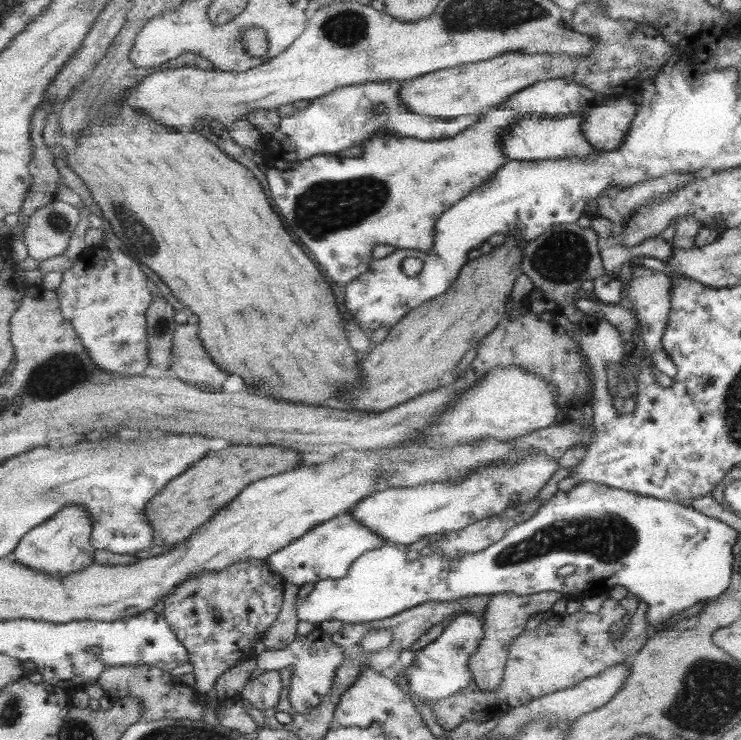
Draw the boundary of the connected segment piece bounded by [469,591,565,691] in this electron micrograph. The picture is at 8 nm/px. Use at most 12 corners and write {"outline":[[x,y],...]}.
{"outline":[[499,593],[484,614],[484,641],[469,659],[481,690],[505,677],[509,649],[538,612],[565,594]]}

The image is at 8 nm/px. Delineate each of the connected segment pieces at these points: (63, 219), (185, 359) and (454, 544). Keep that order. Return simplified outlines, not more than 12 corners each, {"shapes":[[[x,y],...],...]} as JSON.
{"shapes":[[[59,200],[31,216],[23,242],[40,261],[65,255],[81,222]],[[200,323],[178,324],[170,368],[219,390],[230,373],[201,342]],[[537,499],[474,522],[429,546],[457,560],[500,541],[542,506]]]}

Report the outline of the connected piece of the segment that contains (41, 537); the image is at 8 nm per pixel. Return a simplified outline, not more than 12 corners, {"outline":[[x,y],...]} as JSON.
{"outline":[[64,506],[11,559],[59,578],[96,562],[94,520]]}

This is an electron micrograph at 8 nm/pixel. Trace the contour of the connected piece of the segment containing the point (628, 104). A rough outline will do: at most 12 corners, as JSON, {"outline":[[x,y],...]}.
{"outline":[[627,94],[594,105],[581,134],[596,152],[617,149],[635,113]]}

